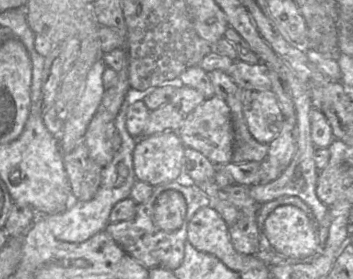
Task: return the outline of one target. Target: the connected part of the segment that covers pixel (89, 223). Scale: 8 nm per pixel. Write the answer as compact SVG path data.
M122 109L115 119L115 127L122 138L120 149L114 155L112 161L103 167L101 172L101 184L96 196L90 201L75 201L66 211L44 219L56 240L65 243L83 243L102 230L110 223L109 216L112 208L121 200L130 198L131 189L137 182L133 167L133 151L138 139L131 136L125 126L125 109Z

